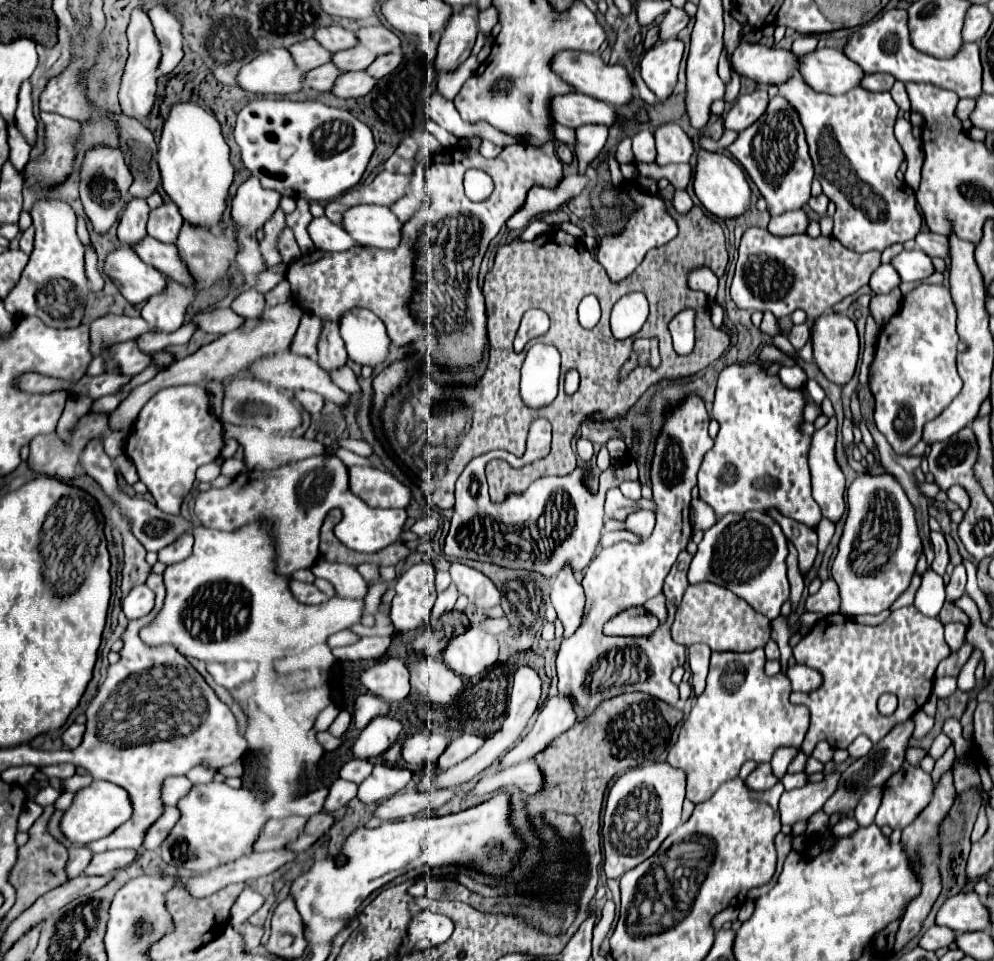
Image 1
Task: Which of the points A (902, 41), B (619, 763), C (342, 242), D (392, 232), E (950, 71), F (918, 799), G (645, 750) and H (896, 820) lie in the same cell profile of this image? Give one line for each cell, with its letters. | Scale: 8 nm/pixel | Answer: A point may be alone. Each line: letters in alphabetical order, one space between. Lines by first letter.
A E
B G
C
D
F H

